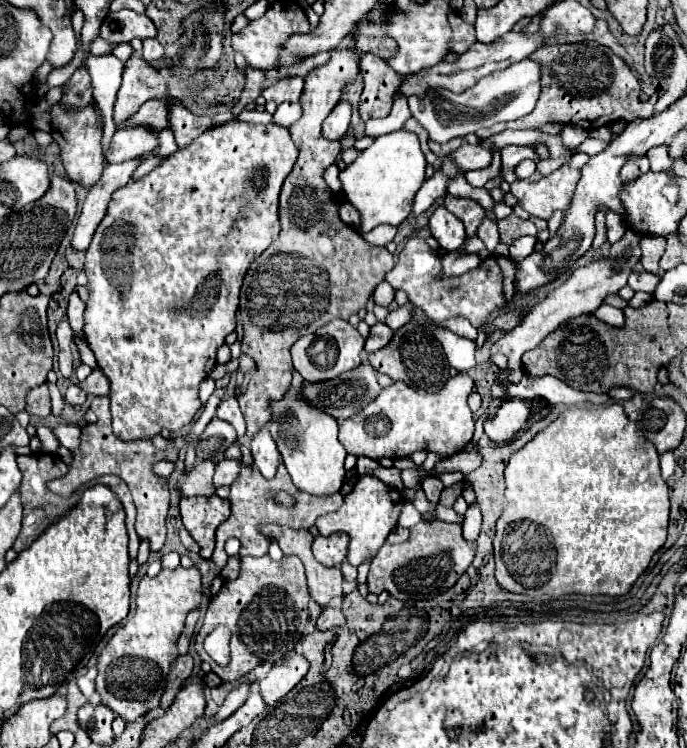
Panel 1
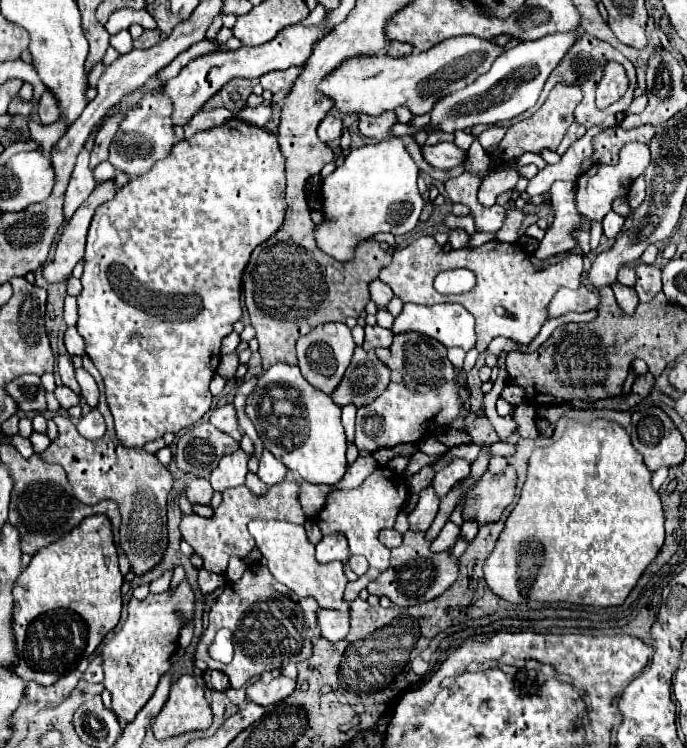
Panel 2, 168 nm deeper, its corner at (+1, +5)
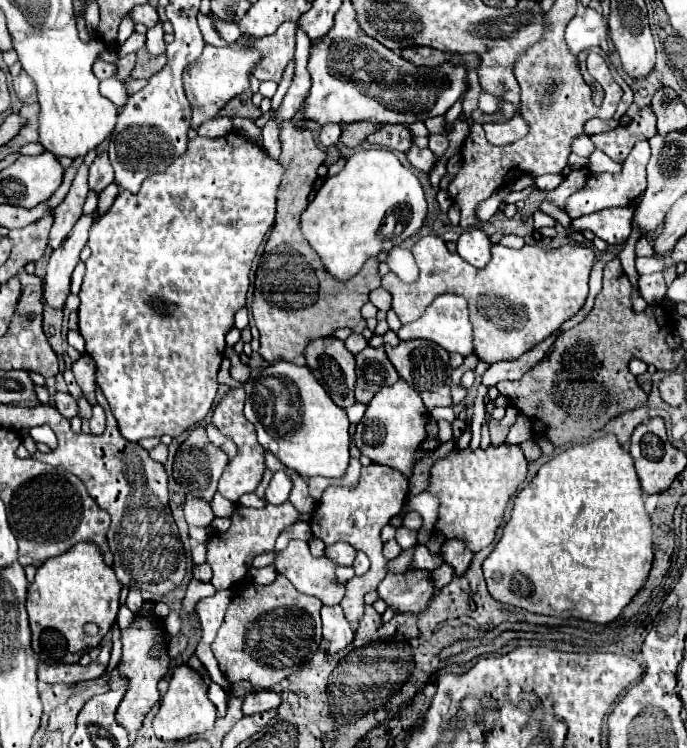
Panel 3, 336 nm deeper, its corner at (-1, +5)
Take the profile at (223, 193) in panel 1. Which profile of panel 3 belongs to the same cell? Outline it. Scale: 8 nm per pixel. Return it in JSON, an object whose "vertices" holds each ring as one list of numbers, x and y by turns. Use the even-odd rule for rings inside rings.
{"vertices":[[232,130,220,138,202,138,196,136,188,142,188,150,178,156,164,172,156,172,146,182,142,182,142,188,138,194,132,194,128,190,122,190,108,212,104,212,90,230,88,246,92,250,92,256,86,260,86,276,80,290,80,334,86,340,86,354,96,362,96,380,112,408,112,414,118,420,120,434,128,442,138,442,142,438,154,438,170,434,172,438,180,436,184,430,200,422,212,408,218,382,216,374,220,370,220,362,224,358,224,336,228,330,234,328,234,314,244,308,246,304,246,292,248,292,248,272,252,258,258,250,258,244,264,240,266,232,274,224,276,216,276,200,278,200,278,188,284,178,284,168,278,160,270,158,266,150,246,138,244,134]]}

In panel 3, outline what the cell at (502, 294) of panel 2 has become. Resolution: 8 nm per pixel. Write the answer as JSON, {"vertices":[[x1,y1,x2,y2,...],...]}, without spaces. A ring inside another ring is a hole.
{"vertices":[[434,234,420,238,410,248,410,252,420,270,420,276,416,282,406,284,394,272,388,272,382,278,382,286,392,294,392,310,398,314,402,324,408,324,408,322,420,318,420,314,428,308,428,304,436,296,446,294,446,292,464,296,468,302,470,320,474,322,474,328,476,328,474,354,488,364,494,364,498,360,520,358,526,350,534,348,544,338,548,338,564,320,572,318,586,302,588,276,590,276,592,262,596,258,594,250,590,246,582,246,582,244,566,244,558,250,542,250,540,246,524,246,520,250,514,250,514,248,506,248,502,244,494,244,490,250,492,252,490,262,484,268,476,268,476,266,468,264,466,260,462,260,456,252,450,252,446,248,446,242]]}

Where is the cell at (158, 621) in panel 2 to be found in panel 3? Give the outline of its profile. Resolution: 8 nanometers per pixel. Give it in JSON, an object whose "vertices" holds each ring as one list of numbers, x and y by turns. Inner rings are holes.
{"vertices":[[136,614,136,618,132,620,132,624,124,630,120,630,120,640,122,640,122,656,120,662,116,664,118,672,122,672,122,676,128,680,126,682,126,694,116,710,116,722,122,724,128,732,136,732,146,716,146,712,160,700,160,690,158,690,158,682,168,674,170,670,170,658,168,658,168,644,166,644,166,630,162,620,152,614],[154,648,160,648,158,656,152,656,150,652]]}

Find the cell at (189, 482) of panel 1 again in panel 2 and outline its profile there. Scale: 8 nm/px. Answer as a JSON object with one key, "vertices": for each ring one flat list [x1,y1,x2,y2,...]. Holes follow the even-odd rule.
{"vertices":[[194,478,186,486,186,498,188,498,190,504,204,504,204,506,208,506,210,500,212,500,212,494,214,494,214,490,212,490,210,482,204,480,204,478]]}

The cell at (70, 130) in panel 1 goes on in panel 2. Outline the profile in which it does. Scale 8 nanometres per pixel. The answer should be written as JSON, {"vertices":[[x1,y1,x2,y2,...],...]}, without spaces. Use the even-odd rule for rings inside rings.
{"vertices":[[82,150,78,154,78,162,76,162,74,172,72,172,72,178,70,178,70,184,66,190,66,198,64,198,64,218,66,220,72,218,76,208,92,194,92,190,96,186,92,170,88,166,88,160,90,160,88,150]]}

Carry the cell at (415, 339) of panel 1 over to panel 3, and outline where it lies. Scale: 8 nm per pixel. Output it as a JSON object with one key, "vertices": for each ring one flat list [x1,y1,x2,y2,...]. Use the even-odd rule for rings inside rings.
{"vertices":[[408,340,408,342,400,342,398,346,390,346,386,344,386,356,388,360,394,364,396,372,400,374,400,378,404,382,408,382,410,386,414,386,414,390,418,390,418,394,422,396,424,404,430,406,452,406,452,396,450,396,450,382,452,382,452,366,448,362,448,352,430,342,430,340]]}

